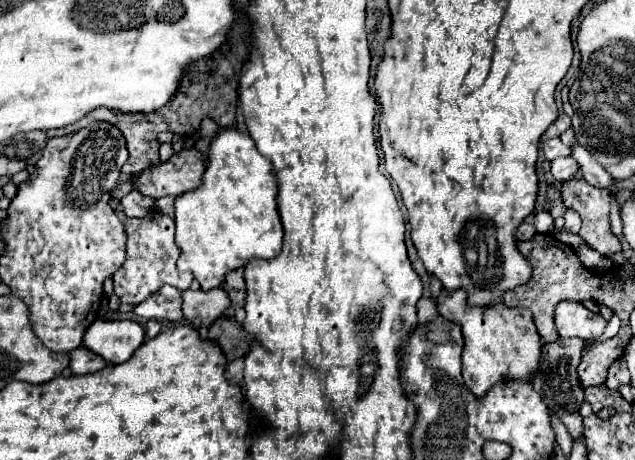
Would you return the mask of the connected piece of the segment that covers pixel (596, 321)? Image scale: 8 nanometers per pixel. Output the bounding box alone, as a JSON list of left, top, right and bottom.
[555,300,607,342]

